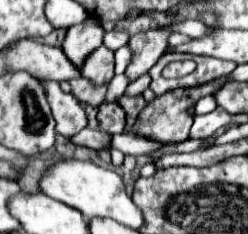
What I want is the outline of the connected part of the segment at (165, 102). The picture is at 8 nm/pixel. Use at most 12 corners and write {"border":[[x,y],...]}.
{"border":[[222,80],[174,88],[146,102],[132,132],[170,144],[190,136],[190,108]]}

